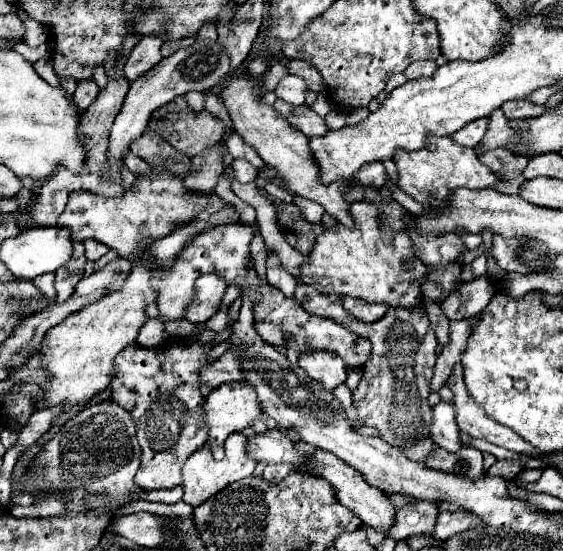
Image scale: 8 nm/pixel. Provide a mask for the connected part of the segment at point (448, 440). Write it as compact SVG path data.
M440 400L434 408L434 424L432 424L432 440L436 446L456 452L460 450L460 430L454 418L454 406L450 402Z

